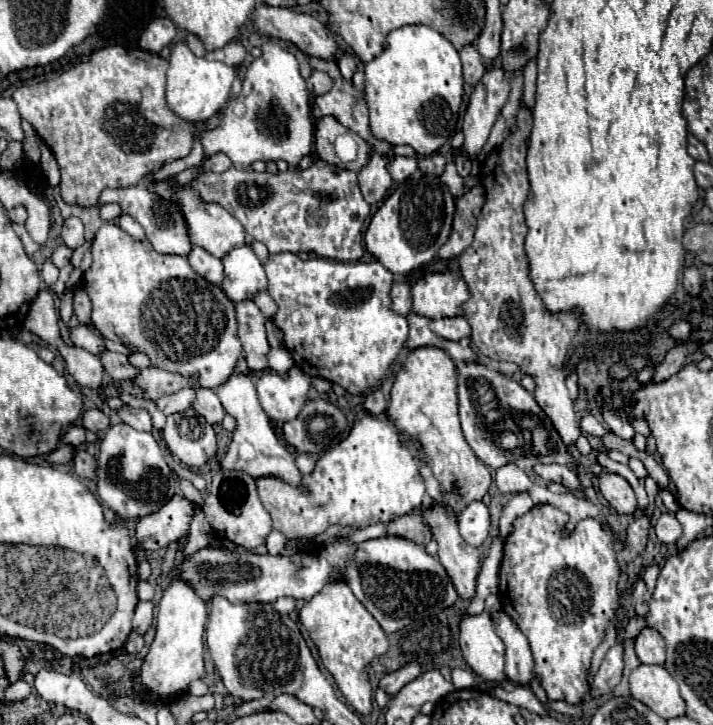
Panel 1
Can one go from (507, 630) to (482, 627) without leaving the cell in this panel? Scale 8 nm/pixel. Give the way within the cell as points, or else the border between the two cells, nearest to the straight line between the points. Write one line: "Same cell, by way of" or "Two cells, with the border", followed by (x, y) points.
Two cells, with the border (491, 614), (494, 630), (506, 645), (505, 673), (507, 679)

